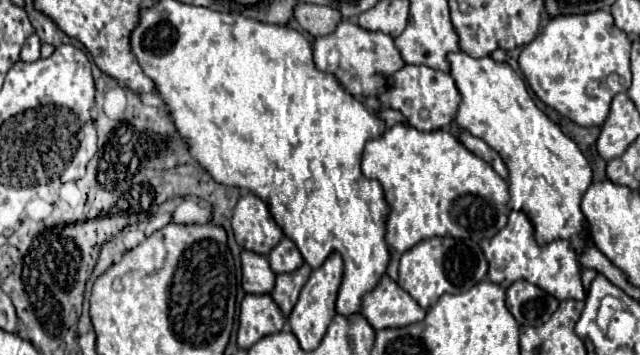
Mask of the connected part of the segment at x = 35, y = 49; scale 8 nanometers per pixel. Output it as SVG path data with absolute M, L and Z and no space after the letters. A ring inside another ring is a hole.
M32 34L26 44L22 46L22 52L20 52L20 60L22 62L36 62L40 58L40 40L36 34Z

